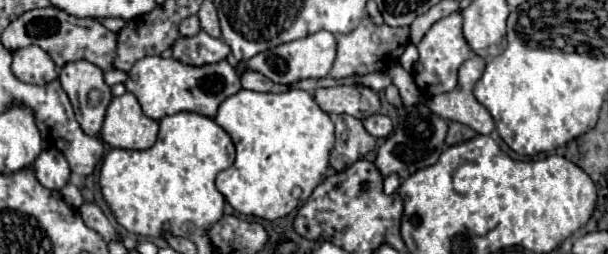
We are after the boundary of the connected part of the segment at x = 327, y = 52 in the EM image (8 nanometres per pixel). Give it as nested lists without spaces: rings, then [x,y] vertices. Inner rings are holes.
[[[321,30],[321,32],[305,36],[301,40],[293,40],[293,42],[275,46],[271,50],[259,52],[257,56],[253,56],[249,60],[239,62],[235,66],[235,70],[237,70],[237,74],[243,74],[245,70],[253,70],[253,72],[259,72],[259,74],[267,76],[273,82],[293,84],[293,82],[299,82],[299,80],[305,80],[305,78],[325,78],[329,74],[331,66],[333,66],[335,52],[337,52],[335,36],[327,30]]]

